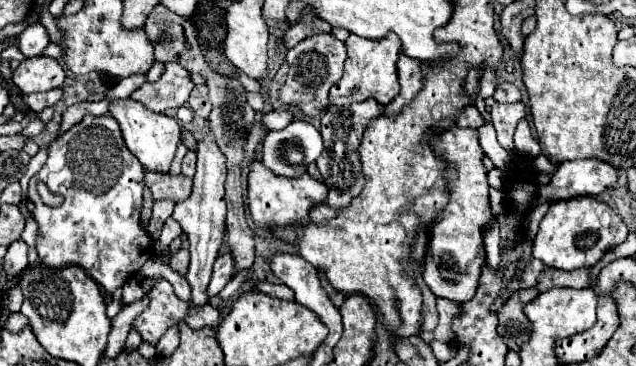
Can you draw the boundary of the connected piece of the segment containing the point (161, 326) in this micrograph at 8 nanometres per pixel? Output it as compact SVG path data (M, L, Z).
M158 280L150 290L150 306L132 322L144 342L158 344L168 328L176 326L190 310L188 302L176 298L170 282Z

